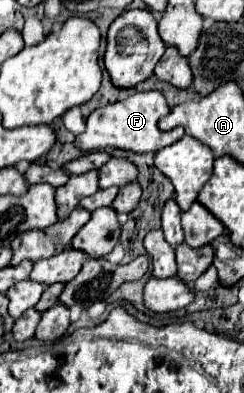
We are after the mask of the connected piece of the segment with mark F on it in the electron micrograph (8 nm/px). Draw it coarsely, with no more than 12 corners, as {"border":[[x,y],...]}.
{"border":[[160,91],[94,109],[74,145],[160,151],[184,127],[160,131]]}

